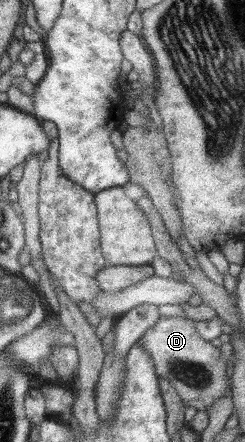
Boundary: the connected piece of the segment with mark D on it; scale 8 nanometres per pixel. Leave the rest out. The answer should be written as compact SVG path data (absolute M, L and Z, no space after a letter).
M162 317L138 340L150 353L158 377L168 379L178 390L186 406L208 411L227 391L228 369L222 359L222 351L212 343L202 340L196 331L194 320L184 317Z

